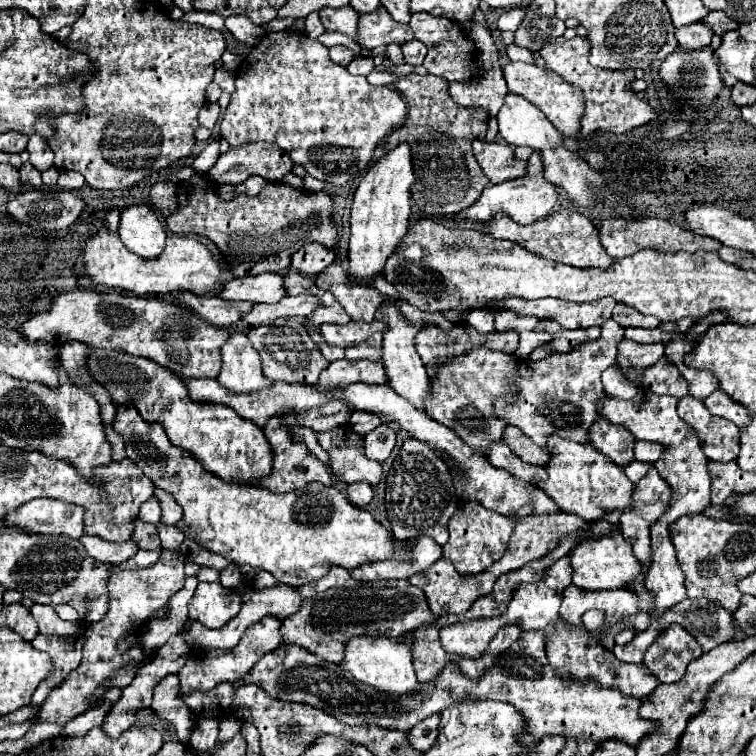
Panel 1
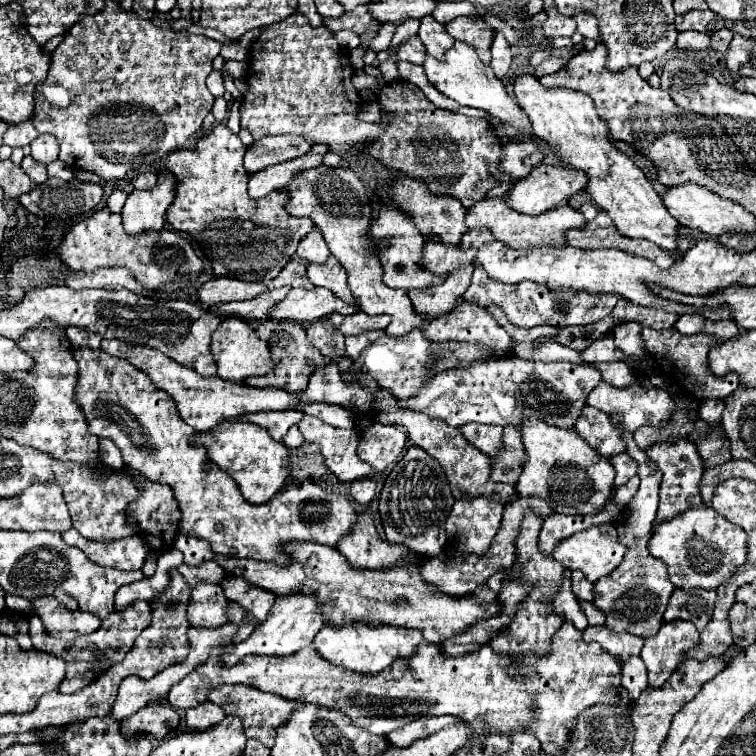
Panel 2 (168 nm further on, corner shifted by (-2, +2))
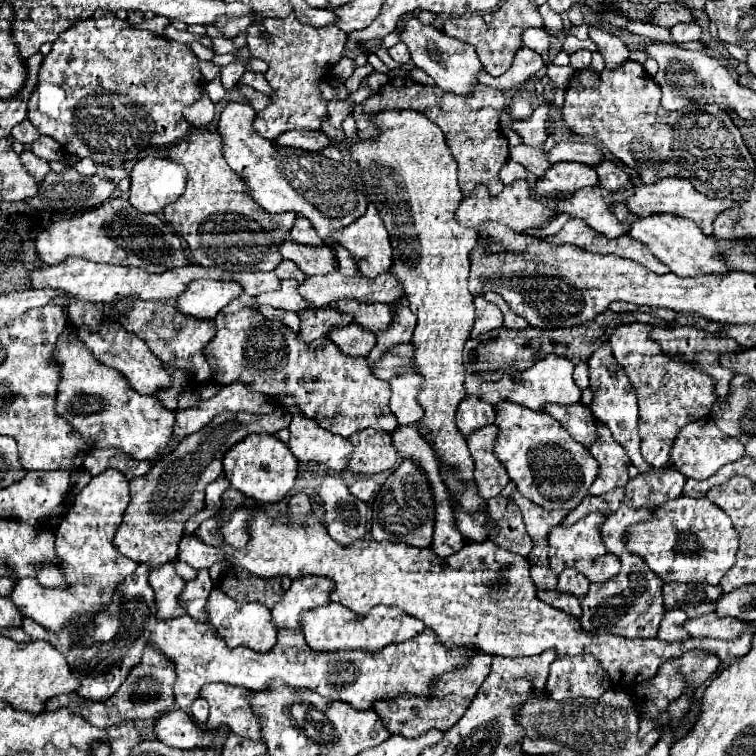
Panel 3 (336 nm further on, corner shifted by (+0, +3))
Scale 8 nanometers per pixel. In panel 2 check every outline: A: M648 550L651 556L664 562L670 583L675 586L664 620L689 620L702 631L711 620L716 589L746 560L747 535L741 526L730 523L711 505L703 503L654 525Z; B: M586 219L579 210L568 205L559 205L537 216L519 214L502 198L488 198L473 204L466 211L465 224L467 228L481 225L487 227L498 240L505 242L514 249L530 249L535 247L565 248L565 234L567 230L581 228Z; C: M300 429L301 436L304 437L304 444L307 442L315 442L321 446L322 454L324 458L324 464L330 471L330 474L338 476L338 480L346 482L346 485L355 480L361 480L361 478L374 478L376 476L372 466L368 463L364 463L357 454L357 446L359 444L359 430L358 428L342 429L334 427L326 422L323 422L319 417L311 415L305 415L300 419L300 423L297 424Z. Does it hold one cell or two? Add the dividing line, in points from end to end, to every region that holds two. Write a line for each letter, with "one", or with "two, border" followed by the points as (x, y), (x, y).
A: two, border (675, 588), (702, 587), (715, 590)
B: one
C: one

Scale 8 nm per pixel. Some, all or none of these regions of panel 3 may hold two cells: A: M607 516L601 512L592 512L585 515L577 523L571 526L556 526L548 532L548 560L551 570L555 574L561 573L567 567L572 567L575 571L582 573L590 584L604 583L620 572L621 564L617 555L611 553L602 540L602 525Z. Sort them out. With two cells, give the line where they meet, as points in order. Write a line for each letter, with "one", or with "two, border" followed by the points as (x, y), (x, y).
A: one

